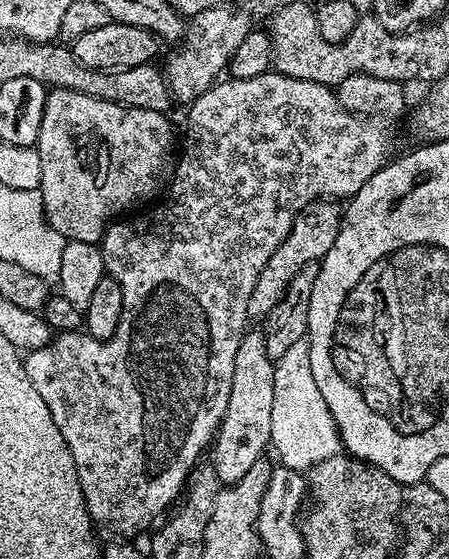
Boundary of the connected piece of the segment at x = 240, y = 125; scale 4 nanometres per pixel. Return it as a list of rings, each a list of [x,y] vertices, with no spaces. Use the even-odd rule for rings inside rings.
[[[277,71],[256,75],[252,79],[219,80],[208,91],[204,91],[204,95],[189,102],[188,109],[186,146],[183,149],[181,146],[180,156],[168,182],[168,192],[161,198],[162,205],[156,206],[151,213],[140,214],[135,221],[115,220],[107,225],[106,234],[100,242],[107,274],[114,277],[116,283],[120,283],[120,291],[124,291],[124,311],[120,315],[120,327],[116,327],[116,335],[107,341],[98,341],[85,331],[58,333],[51,344],[29,350],[24,357],[32,387],[36,387],[40,399],[48,403],[48,411],[52,411],[52,423],[60,427],[60,435],[64,435],[64,443],[68,443],[68,451],[72,451],[72,466],[80,479],[91,522],[98,527],[107,525],[123,533],[126,539],[130,539],[133,533],[142,533],[146,528],[149,530],[179,500],[191,469],[199,464],[201,457],[198,456],[205,449],[207,452],[213,442],[228,407],[228,395],[232,395],[232,371],[236,367],[236,351],[248,331],[246,312],[252,287],[256,287],[256,279],[260,279],[264,263],[272,259],[272,251],[284,243],[284,235],[288,235],[296,215],[313,201],[353,197],[360,187],[364,187],[364,183],[368,183],[368,179],[372,179],[372,175],[376,175],[376,171],[387,164],[386,152],[390,149],[378,126],[381,124],[347,111],[338,102],[337,92],[331,86],[292,79]]]

